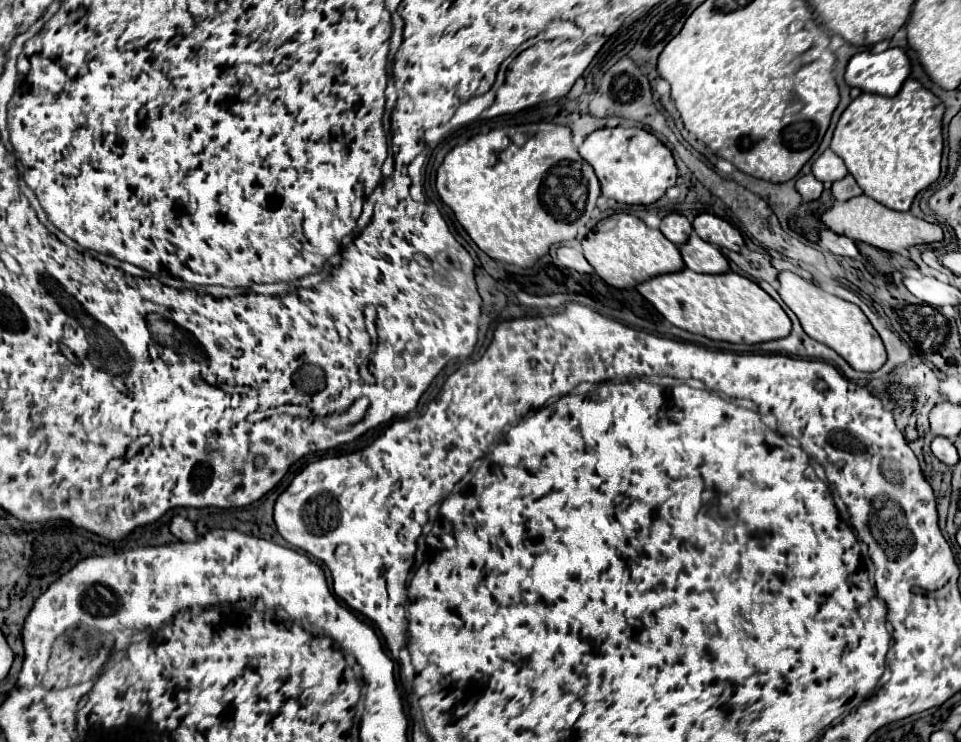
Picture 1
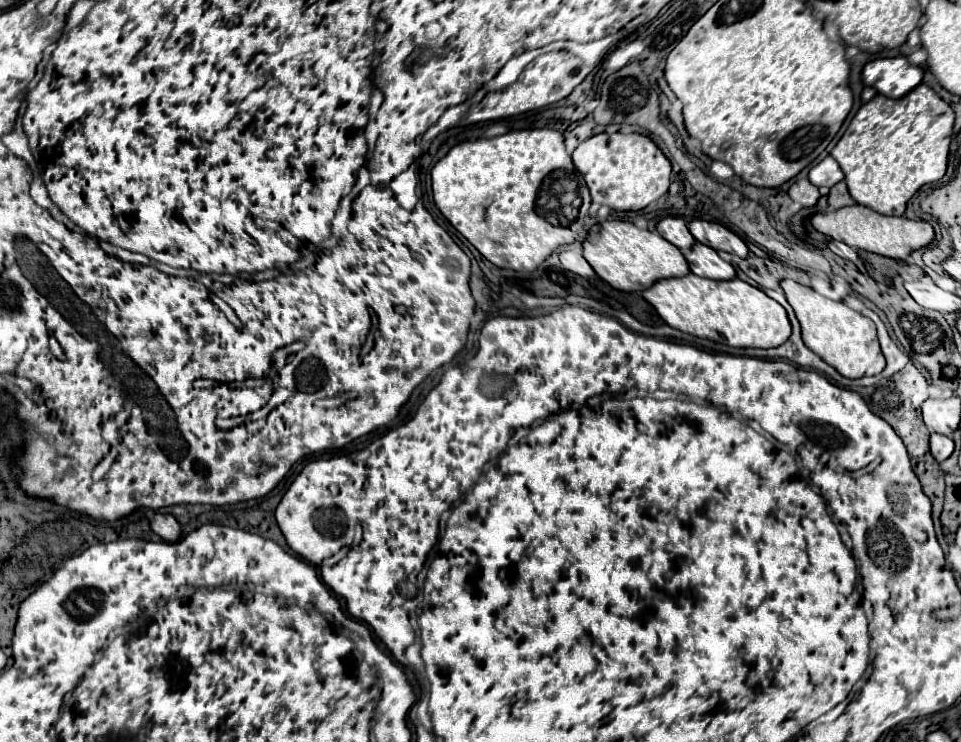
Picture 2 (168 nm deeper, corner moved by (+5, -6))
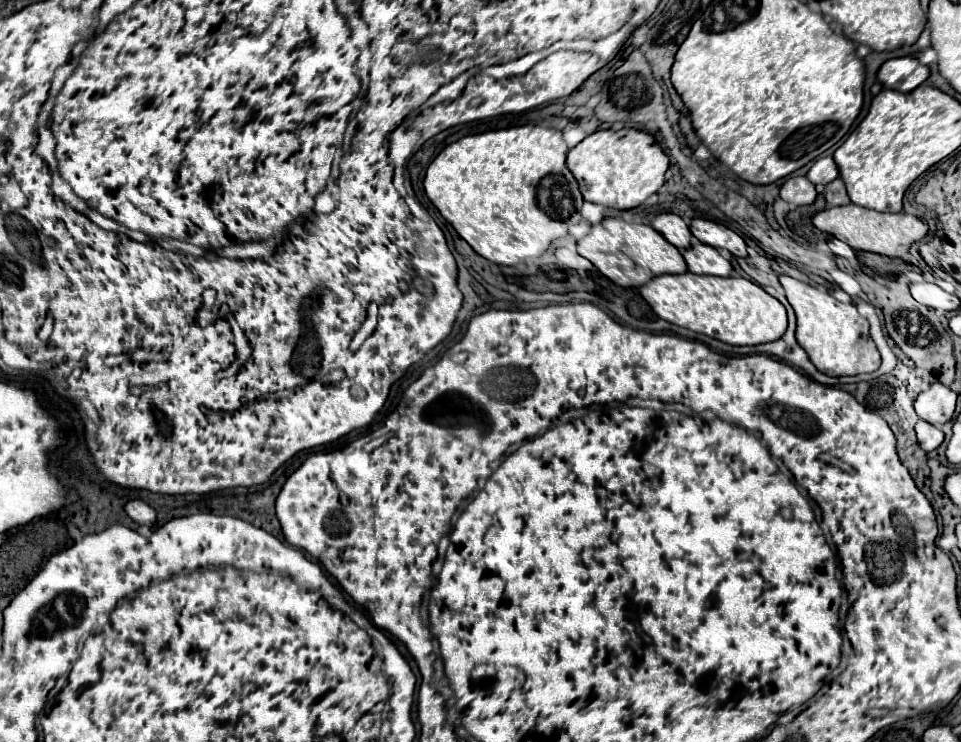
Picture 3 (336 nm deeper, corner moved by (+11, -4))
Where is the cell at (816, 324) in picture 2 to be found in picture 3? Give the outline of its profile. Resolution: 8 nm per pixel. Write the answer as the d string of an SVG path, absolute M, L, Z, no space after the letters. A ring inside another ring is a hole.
M780 276L780 284L786 290L786 298L796 312L798 328L796 340L804 346L812 364L828 376L854 376L864 372L876 372L880 368L880 352L870 338L868 320L862 318L854 304L842 304L828 292L820 292L810 284Z

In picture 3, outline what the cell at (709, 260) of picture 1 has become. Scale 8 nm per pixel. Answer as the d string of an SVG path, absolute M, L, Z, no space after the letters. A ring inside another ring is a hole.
M692 238L690 248L682 250L682 256L692 274L710 274L710 276L732 276L732 264L720 256L720 252L708 244Z

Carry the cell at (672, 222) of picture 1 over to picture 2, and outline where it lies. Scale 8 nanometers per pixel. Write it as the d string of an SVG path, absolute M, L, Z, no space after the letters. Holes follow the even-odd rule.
M668 216L668 218L660 220L658 226L656 226L656 232L664 240L668 240L670 244L674 244L680 250L686 250L686 248L690 248L694 244L694 238L688 232L686 222L682 218L676 218L676 216Z

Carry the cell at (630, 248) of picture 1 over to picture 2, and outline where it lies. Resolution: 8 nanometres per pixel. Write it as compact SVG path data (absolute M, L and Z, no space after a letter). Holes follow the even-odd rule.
M606 220L590 228L584 240L584 258L602 280L622 292L640 292L656 280L686 276L690 272L686 258L676 246L666 242L656 232L640 230L634 224L620 220Z

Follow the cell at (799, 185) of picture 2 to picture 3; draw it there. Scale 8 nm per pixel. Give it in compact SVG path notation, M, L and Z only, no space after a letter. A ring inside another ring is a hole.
M792 176L782 184L780 198L794 206L806 206L816 200L816 186L806 176Z

